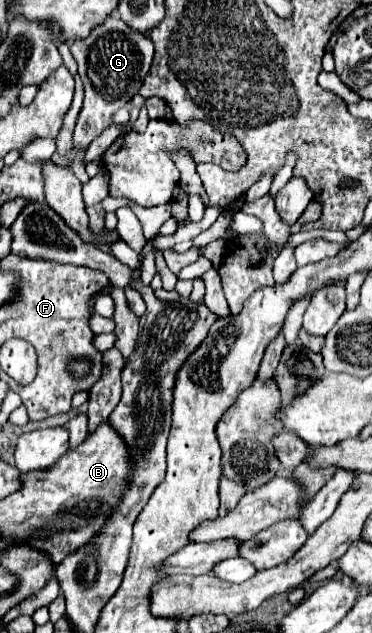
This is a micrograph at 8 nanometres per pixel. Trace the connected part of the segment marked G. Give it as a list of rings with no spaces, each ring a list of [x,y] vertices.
[[[112,16],[108,18],[108,22],[104,22],[104,26],[92,30],[92,34],[82,42],[72,42],[70,50],[78,62],[78,74],[86,86],[84,106],[74,130],[74,148],[88,148],[88,144],[96,136],[100,136],[106,126],[112,124],[112,114],[118,108],[126,106],[134,94],[138,94],[150,70],[154,48],[150,38],[128,30],[128,26],[120,22],[120,18]]]

